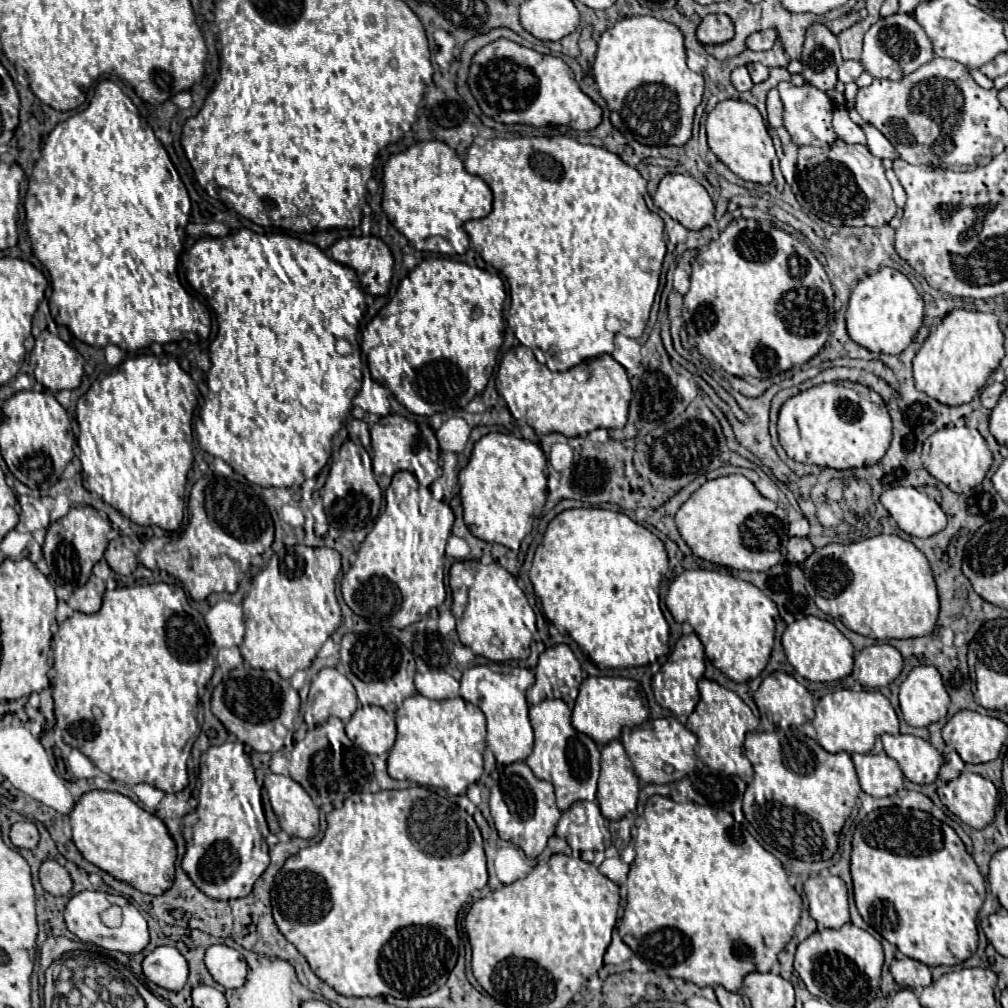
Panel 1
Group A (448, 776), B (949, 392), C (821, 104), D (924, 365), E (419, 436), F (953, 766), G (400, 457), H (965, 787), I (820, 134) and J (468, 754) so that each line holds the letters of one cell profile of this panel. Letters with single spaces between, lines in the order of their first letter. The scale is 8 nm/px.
A J
B D
C I
E G
F
H

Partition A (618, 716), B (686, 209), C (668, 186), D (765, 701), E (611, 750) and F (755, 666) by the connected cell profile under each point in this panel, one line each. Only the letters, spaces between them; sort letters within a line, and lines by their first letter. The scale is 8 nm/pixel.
A
B C
D
E
F

